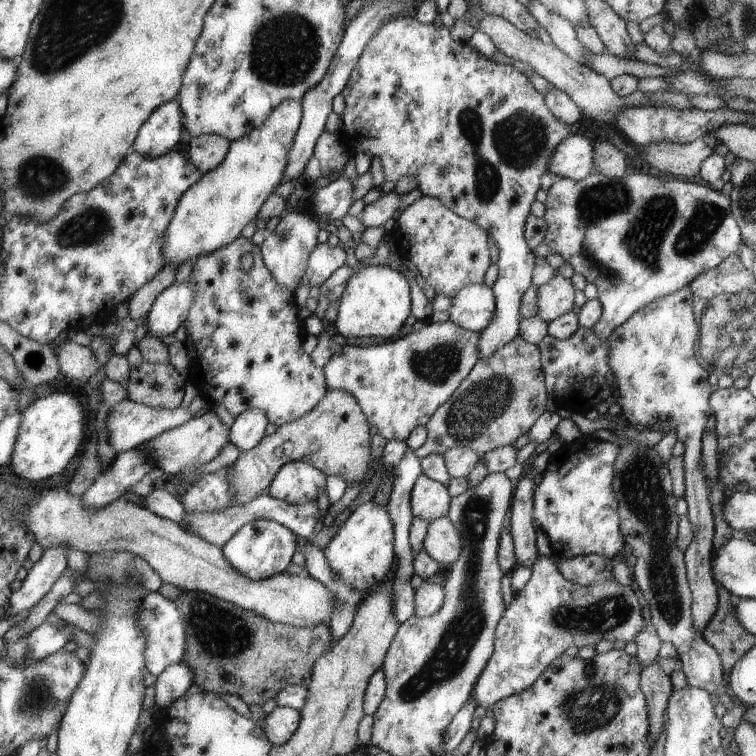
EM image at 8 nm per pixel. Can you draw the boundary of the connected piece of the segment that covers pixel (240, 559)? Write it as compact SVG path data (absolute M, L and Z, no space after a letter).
M266 519L246 523L226 542L223 555L235 569L250 580L259 581L286 572L297 548L298 537L285 526Z

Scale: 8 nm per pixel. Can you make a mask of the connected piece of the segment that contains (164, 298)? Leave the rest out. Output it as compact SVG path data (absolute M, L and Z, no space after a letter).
M186 281L182 284L175 282L161 292L145 316L148 334L158 337L176 332L186 320L188 311L193 303L195 286Z

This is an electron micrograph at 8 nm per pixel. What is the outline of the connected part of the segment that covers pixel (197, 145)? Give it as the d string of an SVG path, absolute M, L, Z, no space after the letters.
M216 134L192 137L188 144L189 160L200 172L206 174L223 162L230 146L231 141Z

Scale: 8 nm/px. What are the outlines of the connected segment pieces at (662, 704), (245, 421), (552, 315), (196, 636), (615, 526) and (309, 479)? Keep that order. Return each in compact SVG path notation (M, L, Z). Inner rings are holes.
M657 661L643 667L639 684L642 686L650 712L651 738L656 739L664 728L665 712L674 687L670 683L670 676L658 667Z
M260 409L243 412L235 418L234 424L229 429L230 441L241 452L253 449L264 438L268 422L266 413Z
M555 274L545 284L537 287L537 317L552 322L574 308L574 286L570 279Z
M183 591L174 601L183 614L186 646L182 663L193 670L193 682L202 691L237 694L246 704L262 704L288 685L306 687L320 656L333 647L326 624L293 627L276 623L209 593Z
M582 434L580 438L571 443L561 442L560 448L554 448L550 455L550 462L548 463L547 470L542 474L542 482L536 485L533 498L533 519L540 524L538 527L539 533L549 538L551 546L551 555L556 557L564 557L565 559L574 559L577 556L586 556L592 553L600 553L607 557L616 557L616 554L622 550L625 545L625 540L622 533L622 518L616 508L619 508L618 501L614 488L612 486L612 479L615 478L615 460L618 459L620 446L615 442L601 441L594 438L593 435Z
M292 461L275 474L267 493L291 505L316 501L326 490L327 475L310 462Z

